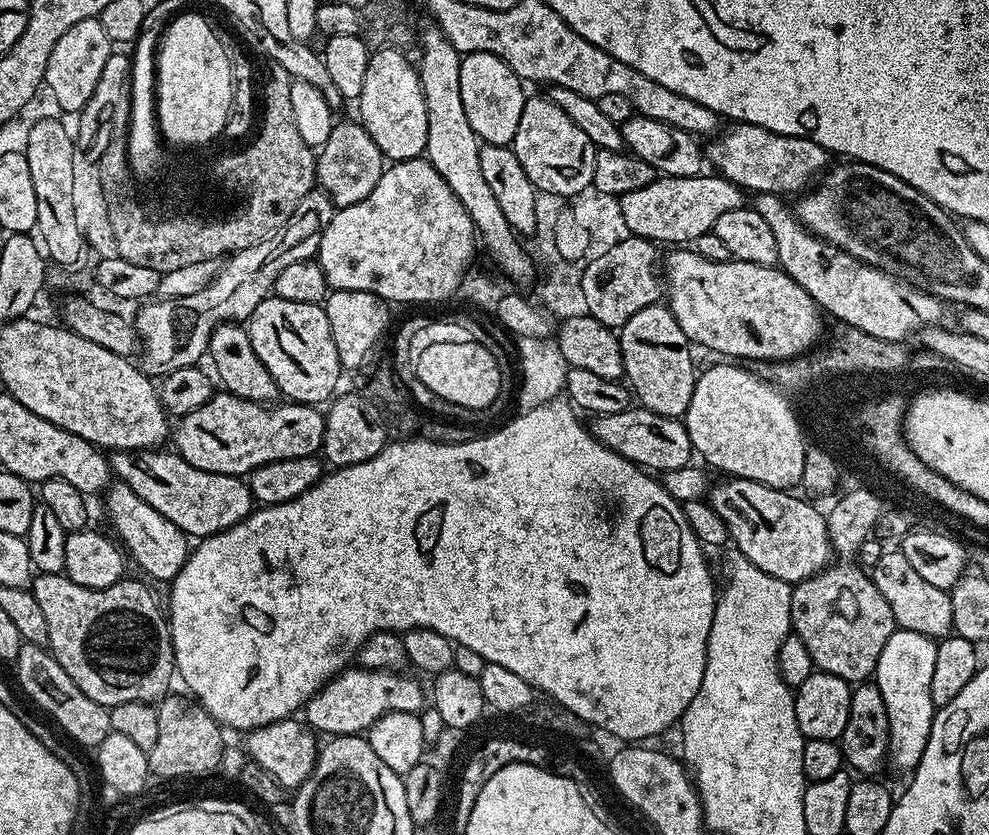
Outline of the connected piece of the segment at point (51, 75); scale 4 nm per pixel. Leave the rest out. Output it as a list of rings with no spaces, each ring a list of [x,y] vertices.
[[[99,19],[77,22],[58,38],[54,50],[50,50],[50,62],[46,62],[44,84],[55,91],[64,114],[78,114],[86,102],[90,102],[90,94],[94,94],[94,86],[98,86],[106,58],[110,58],[112,51],[112,40],[106,38],[106,30],[102,30]]]

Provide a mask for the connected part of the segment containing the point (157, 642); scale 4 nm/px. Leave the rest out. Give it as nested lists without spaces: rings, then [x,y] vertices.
[[[42,572],[33,579],[30,591],[34,598],[38,598],[42,614],[46,614],[48,651],[58,666],[62,666],[62,670],[74,678],[74,686],[78,686],[86,698],[94,698],[94,702],[111,710],[114,706],[122,706],[122,702],[152,704],[169,691],[168,683],[172,676],[174,680],[176,672],[172,630],[161,605],[157,604],[150,590],[146,590],[141,582],[121,578],[114,586],[87,588],[78,586],[78,582],[66,575]]]

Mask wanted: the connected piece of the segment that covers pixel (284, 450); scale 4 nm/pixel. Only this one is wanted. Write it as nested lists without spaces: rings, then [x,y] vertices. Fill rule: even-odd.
[[[217,391],[206,406],[175,421],[170,436],[171,443],[176,443],[174,451],[199,470],[241,478],[270,462],[316,456],[323,446],[325,413],[311,404],[280,403],[259,404]]]

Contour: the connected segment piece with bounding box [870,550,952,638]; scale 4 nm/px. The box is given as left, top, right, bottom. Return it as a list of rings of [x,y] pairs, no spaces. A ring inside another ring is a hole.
[[[886,550],[882,558],[870,570],[870,575],[874,583],[878,586],[878,594],[886,598],[886,603],[890,605],[890,614],[894,614],[897,629],[905,628],[914,630],[914,634],[926,634],[933,638],[943,638],[952,632],[952,597],[945,589],[938,586],[930,586],[930,582],[922,582],[921,576],[906,562],[906,558],[898,550]]]

